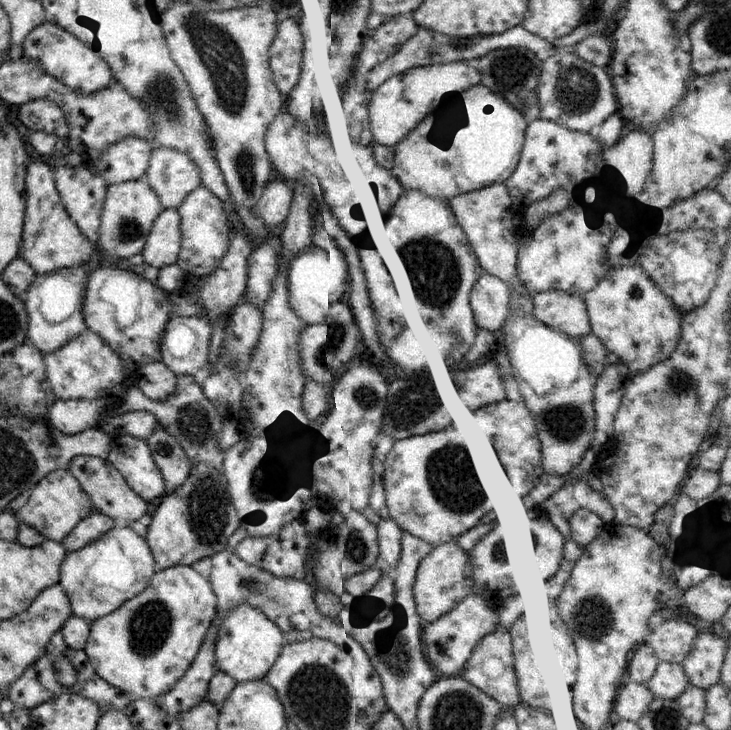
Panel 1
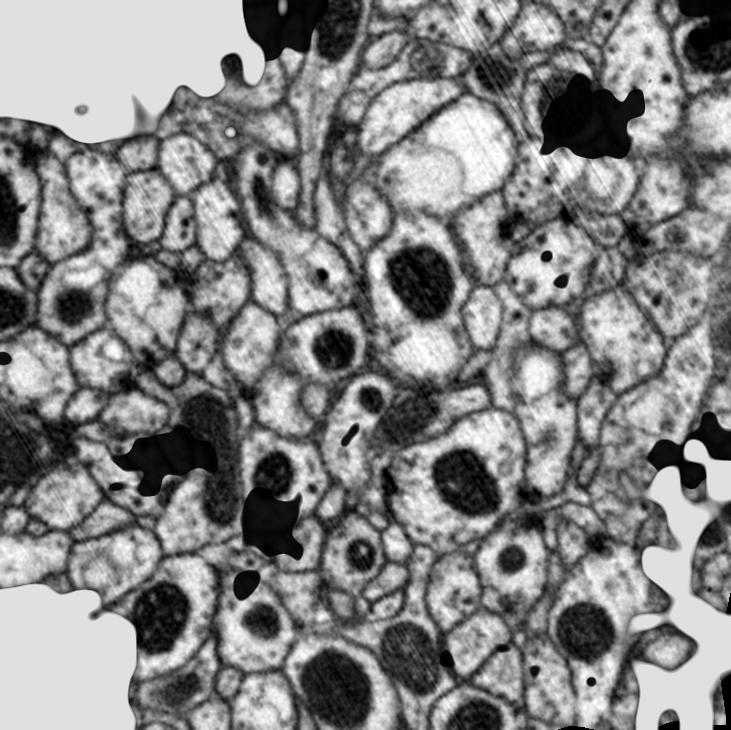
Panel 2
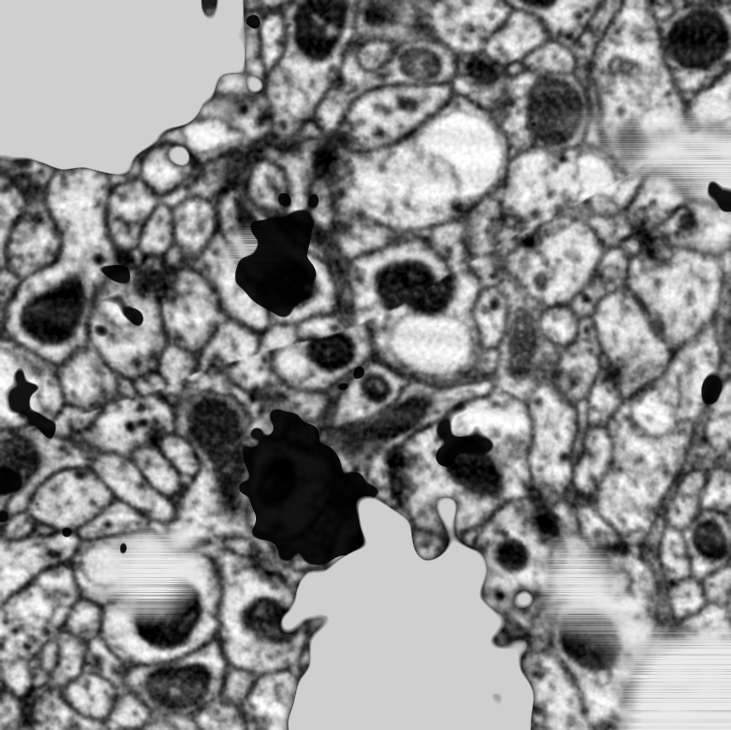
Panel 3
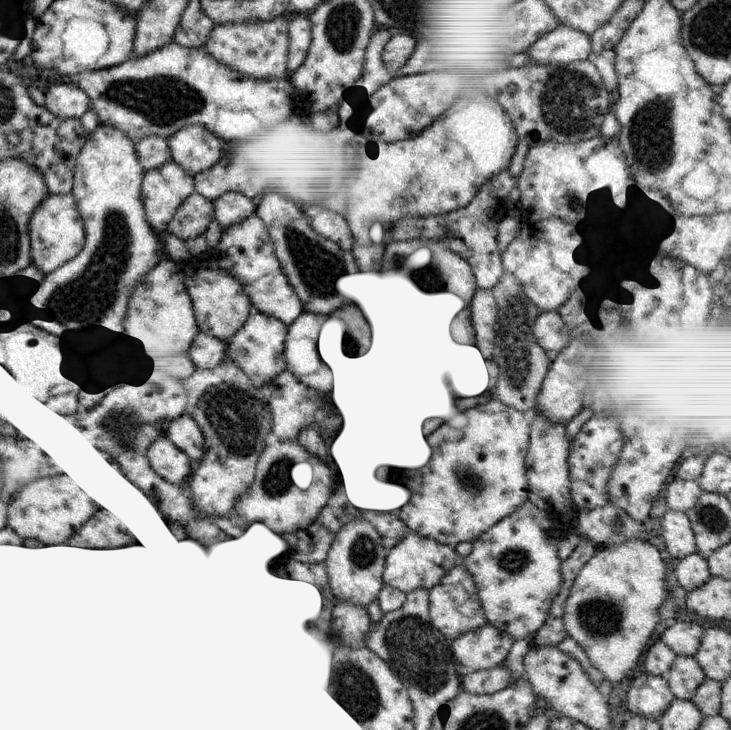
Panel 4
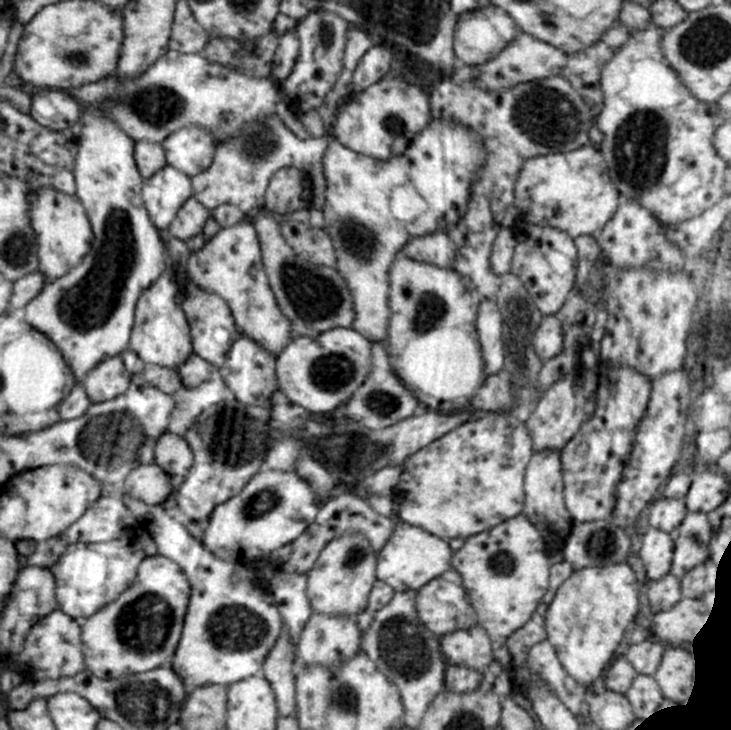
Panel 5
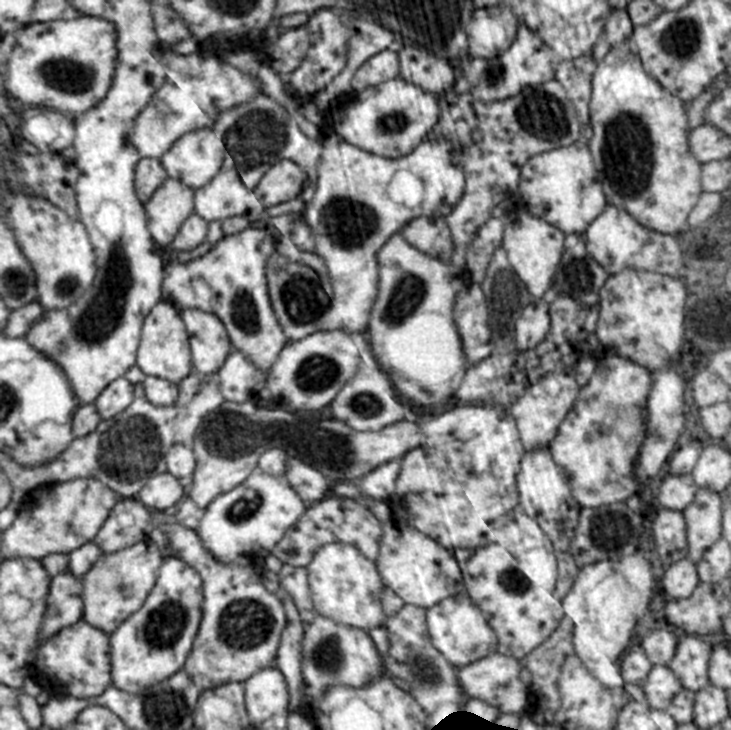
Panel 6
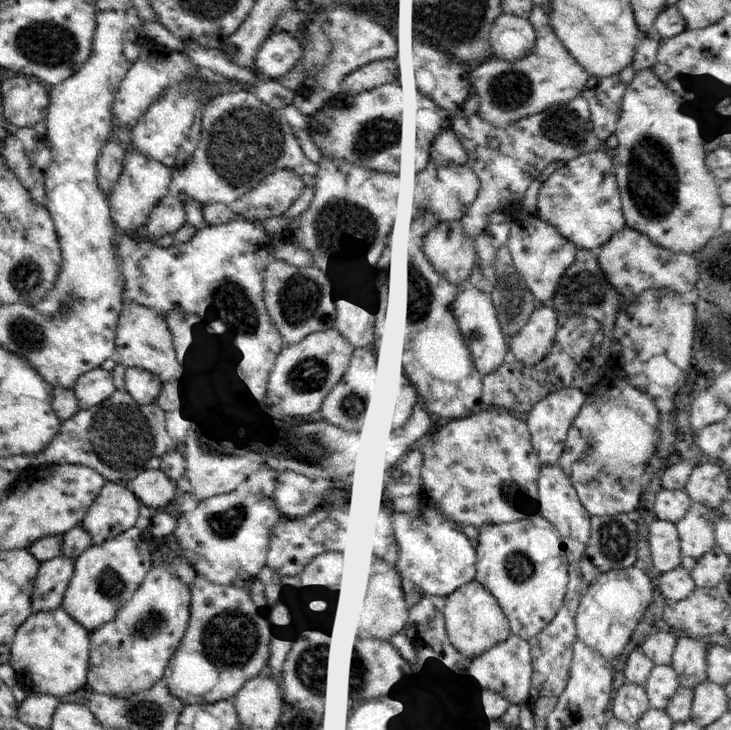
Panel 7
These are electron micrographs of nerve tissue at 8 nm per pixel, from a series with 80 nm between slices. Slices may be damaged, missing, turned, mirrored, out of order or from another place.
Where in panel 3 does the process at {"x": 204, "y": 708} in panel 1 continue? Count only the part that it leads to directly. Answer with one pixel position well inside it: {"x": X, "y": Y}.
{"x": 223, "y": 722}

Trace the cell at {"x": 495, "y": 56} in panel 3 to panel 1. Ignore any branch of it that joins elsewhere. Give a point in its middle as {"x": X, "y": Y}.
{"x": 554, "y": 12}

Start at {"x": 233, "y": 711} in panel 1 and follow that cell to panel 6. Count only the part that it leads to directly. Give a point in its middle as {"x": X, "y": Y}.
{"x": 267, "y": 704}

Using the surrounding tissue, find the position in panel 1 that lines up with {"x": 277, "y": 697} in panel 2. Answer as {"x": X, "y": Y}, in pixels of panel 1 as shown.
{"x": 266, "y": 710}

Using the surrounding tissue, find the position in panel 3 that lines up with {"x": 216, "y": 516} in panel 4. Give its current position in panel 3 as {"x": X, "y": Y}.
{"x": 213, "y": 529}

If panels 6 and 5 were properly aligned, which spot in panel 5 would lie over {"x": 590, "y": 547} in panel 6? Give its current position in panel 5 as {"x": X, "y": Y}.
{"x": 582, "y": 559}

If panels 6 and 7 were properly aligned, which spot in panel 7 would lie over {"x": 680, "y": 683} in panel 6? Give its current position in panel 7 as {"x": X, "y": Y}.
{"x": 681, "y": 681}

